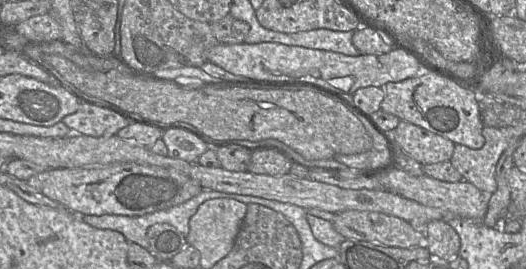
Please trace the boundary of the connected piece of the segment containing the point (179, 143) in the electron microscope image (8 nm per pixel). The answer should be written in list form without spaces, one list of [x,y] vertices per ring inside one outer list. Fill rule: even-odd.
[[[171,128],[164,132],[162,139],[167,146],[168,156],[187,162],[197,162],[209,147],[202,138],[186,128]]]

